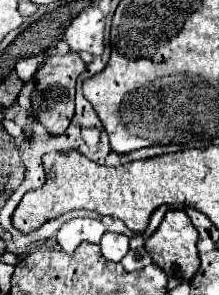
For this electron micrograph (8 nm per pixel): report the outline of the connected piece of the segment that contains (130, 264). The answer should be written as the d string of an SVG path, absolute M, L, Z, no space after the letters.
M144 248L130 250L130 252L122 258L122 266L124 266L124 270L140 270L140 268L148 266L150 262L152 262L152 256L150 256Z

